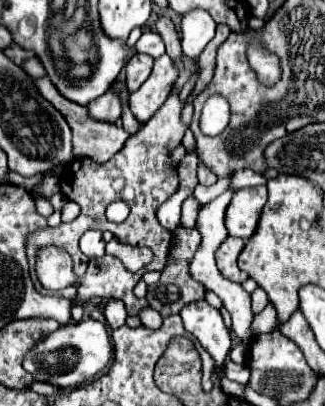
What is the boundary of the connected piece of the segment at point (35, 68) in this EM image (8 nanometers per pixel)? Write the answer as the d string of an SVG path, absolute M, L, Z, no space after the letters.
M38 57L28 59L28 61L26 61L22 67L24 67L24 69L26 69L26 73L28 73L30 77L34 77L34 79L46 77L46 69L42 67L42 63L40 63L40 59L38 59Z

